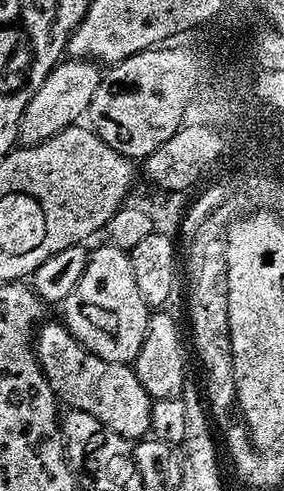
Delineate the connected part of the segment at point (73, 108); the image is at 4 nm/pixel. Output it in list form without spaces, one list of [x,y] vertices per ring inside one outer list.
[[[66,60],[52,71],[48,80],[44,80],[44,88],[36,92],[32,104],[28,104],[26,114],[22,117],[18,136],[23,147],[43,146],[69,126],[81,123],[87,117],[92,100],[104,77],[103,71],[97,69],[101,70],[94,64],[75,64]]]

